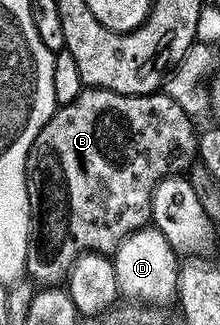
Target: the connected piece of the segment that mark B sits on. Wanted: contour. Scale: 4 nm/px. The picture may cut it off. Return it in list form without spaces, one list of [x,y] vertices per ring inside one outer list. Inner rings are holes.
[[[90,88],[82,92],[79,99],[70,104],[58,107],[57,113],[47,122],[47,126],[39,134],[29,156],[29,201],[33,211],[33,233],[29,235],[29,264],[27,276],[33,284],[44,286],[46,289],[56,289],[70,279],[70,272],[77,264],[77,260],[89,253],[101,253],[105,257],[112,257],[117,249],[134,236],[141,229],[150,227],[153,218],[153,194],[162,180],[174,174],[185,174],[194,163],[199,160],[199,128],[194,120],[184,112],[183,107],[166,94],[152,96],[124,96],[108,92],[102,88]]]

